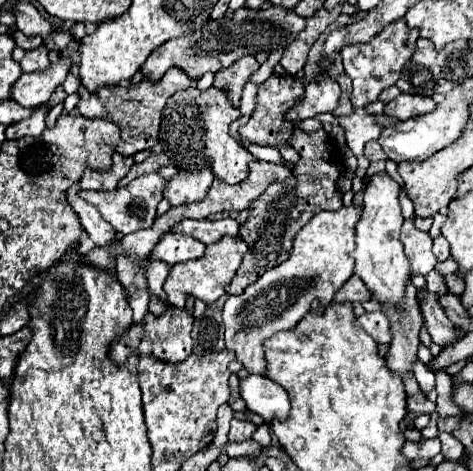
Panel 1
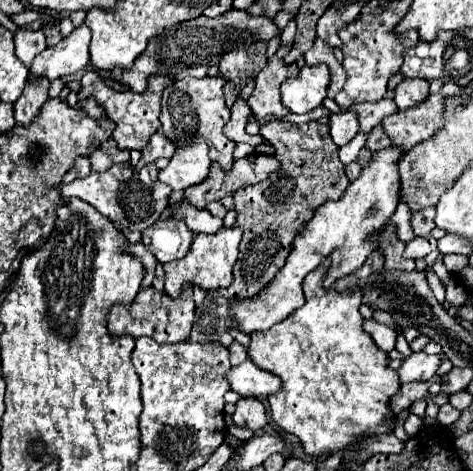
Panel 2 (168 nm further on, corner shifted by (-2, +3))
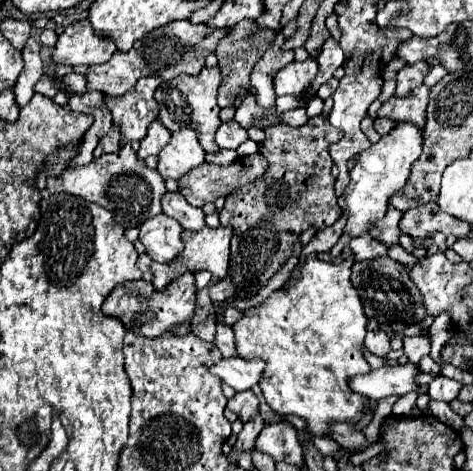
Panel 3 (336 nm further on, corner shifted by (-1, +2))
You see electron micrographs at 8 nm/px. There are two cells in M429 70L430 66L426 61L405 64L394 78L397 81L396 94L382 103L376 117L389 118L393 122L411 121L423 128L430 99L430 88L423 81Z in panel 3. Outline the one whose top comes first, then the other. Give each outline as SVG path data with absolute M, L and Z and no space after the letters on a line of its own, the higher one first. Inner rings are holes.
M419 61L415 64L405 64L397 72L395 80L397 81L396 94L398 97L406 97L411 90L424 85L425 76L429 73L430 66L426 61Z
M422 85L411 90L406 97L393 95L389 101L382 103L377 110L376 117L389 118L393 122L411 121L417 127L424 127L426 109L430 99L430 88Z

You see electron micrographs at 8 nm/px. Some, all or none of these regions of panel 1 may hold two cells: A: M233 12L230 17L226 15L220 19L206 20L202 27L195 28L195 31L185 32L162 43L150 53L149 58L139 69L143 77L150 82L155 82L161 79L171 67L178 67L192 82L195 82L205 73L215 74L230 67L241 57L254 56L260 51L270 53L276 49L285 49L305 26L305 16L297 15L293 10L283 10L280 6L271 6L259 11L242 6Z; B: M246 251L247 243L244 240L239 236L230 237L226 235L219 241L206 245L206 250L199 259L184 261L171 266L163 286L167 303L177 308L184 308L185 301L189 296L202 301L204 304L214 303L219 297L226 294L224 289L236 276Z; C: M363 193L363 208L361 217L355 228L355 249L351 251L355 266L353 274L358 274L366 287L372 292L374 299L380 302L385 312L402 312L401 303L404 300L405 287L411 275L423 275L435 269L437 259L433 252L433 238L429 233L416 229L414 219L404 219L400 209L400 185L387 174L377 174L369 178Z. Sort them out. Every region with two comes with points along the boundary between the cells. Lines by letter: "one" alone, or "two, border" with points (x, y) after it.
A: one
B: one
C: two, border (405, 219), (401, 226), (399, 238), (411, 274)

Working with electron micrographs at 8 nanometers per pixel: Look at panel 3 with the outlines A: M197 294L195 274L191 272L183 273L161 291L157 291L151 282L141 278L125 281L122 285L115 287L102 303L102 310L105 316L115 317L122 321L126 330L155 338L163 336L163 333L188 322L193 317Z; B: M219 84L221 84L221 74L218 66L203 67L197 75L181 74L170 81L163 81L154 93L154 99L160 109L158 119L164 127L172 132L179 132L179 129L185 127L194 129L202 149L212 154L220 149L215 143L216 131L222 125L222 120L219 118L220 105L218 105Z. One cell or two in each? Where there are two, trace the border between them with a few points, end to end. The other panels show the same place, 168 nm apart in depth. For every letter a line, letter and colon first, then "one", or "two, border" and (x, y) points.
A: one
B: one

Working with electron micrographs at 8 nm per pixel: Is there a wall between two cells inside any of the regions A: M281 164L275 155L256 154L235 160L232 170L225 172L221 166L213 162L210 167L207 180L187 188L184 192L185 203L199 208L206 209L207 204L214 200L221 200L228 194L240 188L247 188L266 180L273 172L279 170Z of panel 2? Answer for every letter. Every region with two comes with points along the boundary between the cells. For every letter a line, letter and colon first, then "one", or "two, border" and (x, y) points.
A: one

